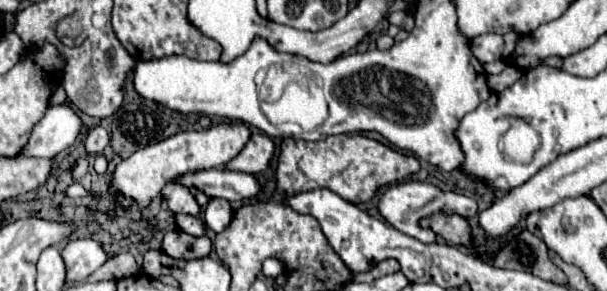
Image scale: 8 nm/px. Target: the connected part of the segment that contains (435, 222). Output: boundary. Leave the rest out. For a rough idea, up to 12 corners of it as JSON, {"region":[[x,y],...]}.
{"region":[[437,213],[427,225],[451,245],[473,245],[471,225]]}

